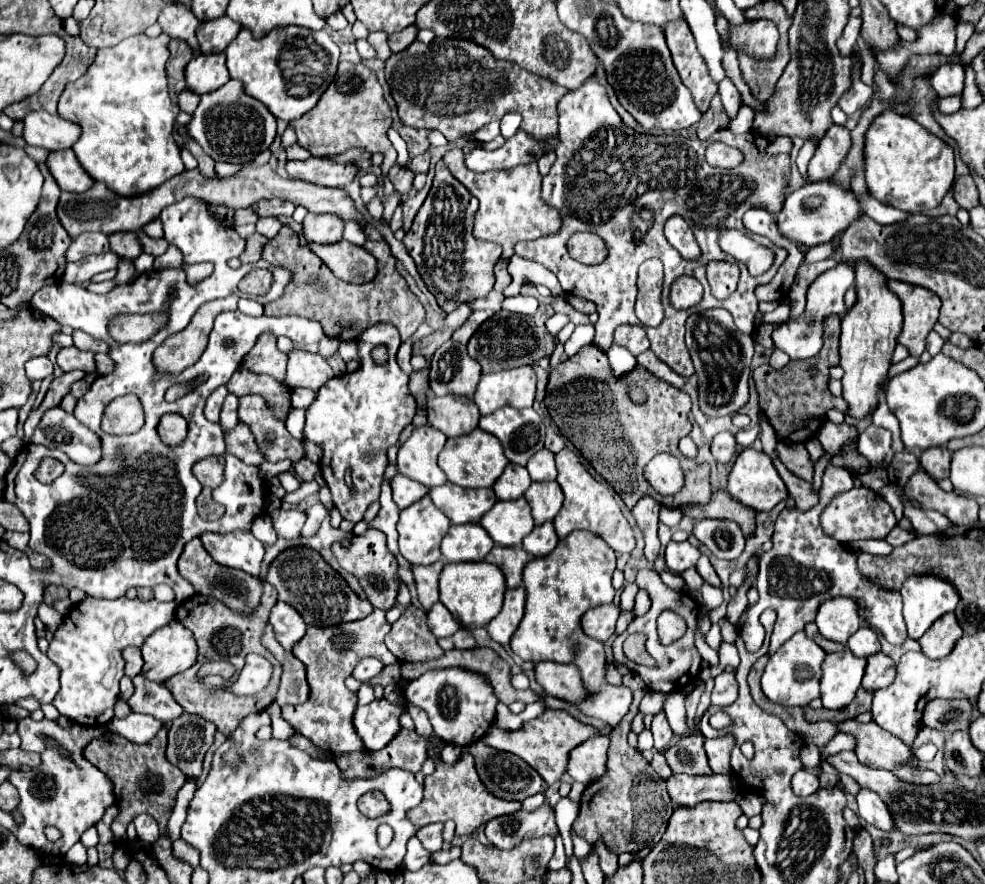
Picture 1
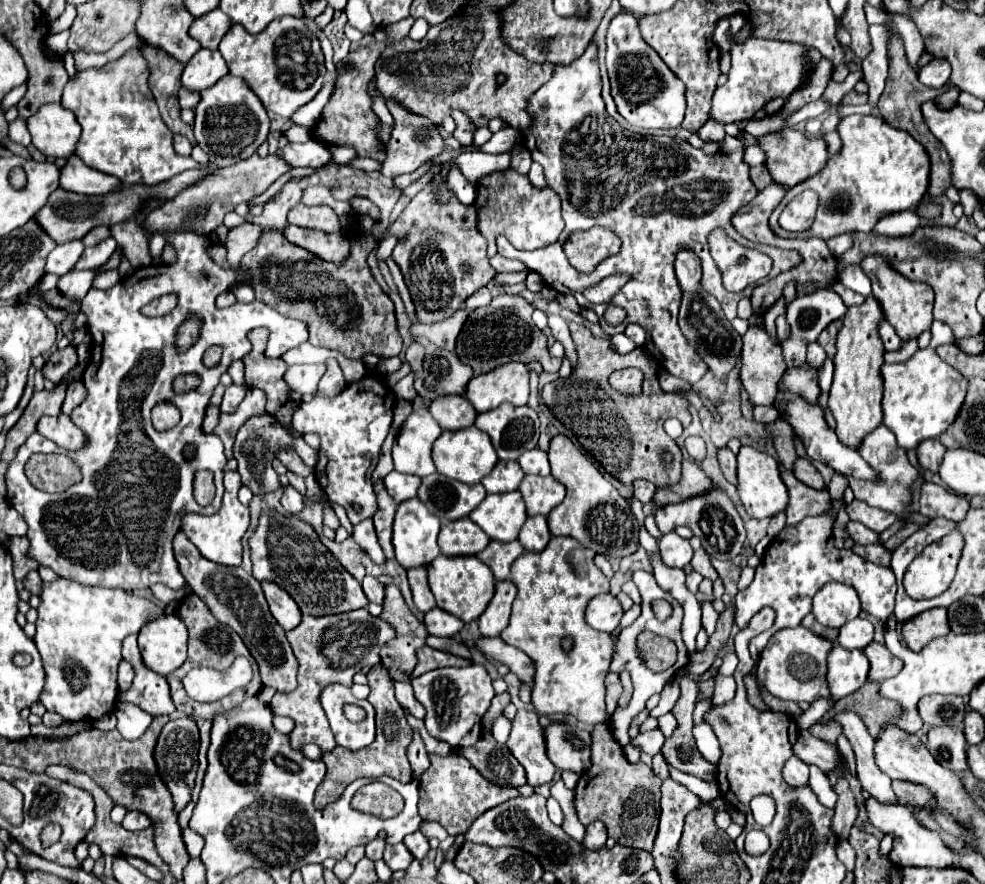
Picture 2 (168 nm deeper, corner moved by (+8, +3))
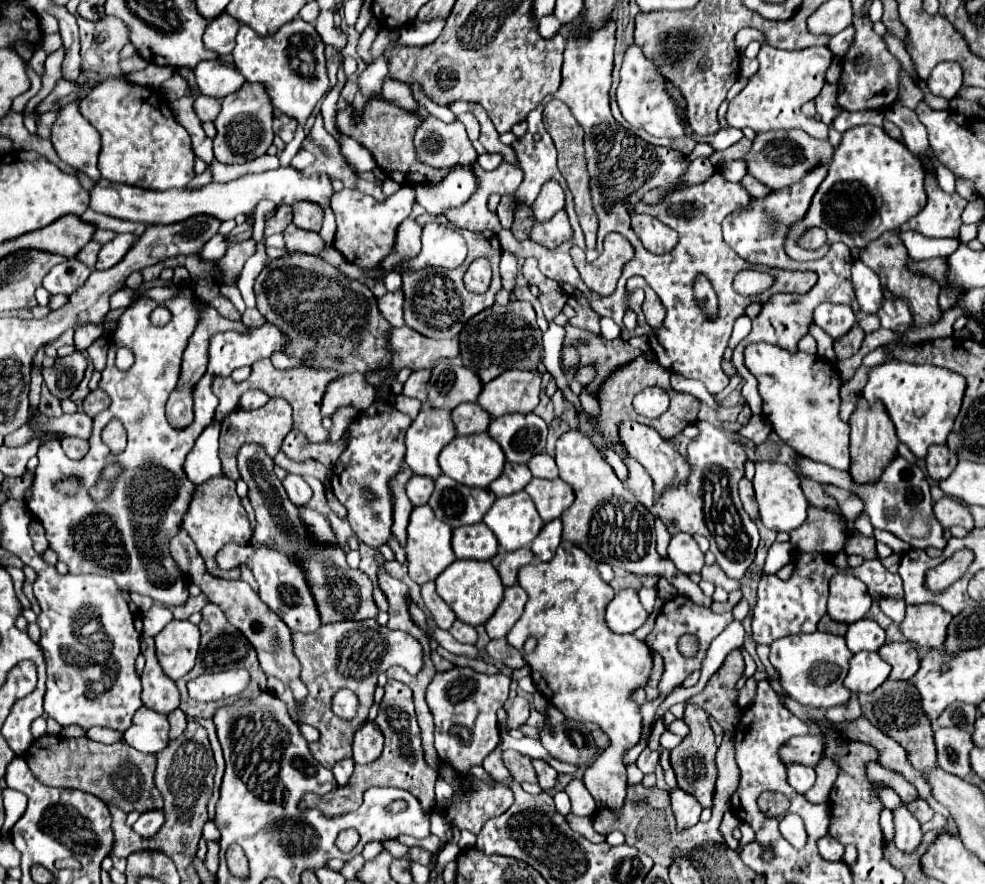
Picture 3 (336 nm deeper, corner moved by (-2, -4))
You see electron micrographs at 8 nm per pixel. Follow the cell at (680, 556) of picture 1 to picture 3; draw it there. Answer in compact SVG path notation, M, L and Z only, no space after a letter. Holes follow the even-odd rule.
M678 533L672 537L668 545L668 557L674 561L678 571L686 575L700 573L700 569L704 567L704 553L700 551L692 535L686 535L686 533Z

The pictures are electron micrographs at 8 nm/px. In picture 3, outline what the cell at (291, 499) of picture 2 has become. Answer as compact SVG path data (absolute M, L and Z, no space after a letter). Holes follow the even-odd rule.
M288 475L284 481L284 489L290 497L290 501L296 505L296 507L302 507L302 505L308 505L308 501L312 499L312 489L310 485L298 477L298 475Z

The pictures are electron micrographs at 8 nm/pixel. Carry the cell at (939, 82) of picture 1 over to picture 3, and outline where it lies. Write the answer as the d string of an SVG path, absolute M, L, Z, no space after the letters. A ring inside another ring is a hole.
M940 63L934 67L926 83L934 95L952 99L962 87L962 67L958 63Z

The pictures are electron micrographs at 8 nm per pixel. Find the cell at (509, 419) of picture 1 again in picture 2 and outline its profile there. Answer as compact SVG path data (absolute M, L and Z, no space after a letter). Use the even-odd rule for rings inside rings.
M500 404L494 410L482 412L478 414L476 428L480 428L482 432L486 432L496 448L496 454L500 460L518 460L522 452L536 448L538 442L538 434L540 434L540 420L538 414L530 408L530 406L512 406L512 404Z

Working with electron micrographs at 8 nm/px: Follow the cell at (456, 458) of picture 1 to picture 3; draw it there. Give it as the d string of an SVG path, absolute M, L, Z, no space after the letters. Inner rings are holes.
M478 433L478 435L456 435L440 453L440 469L444 475L452 477L454 481L468 485L468 487L482 487L486 489L496 477L500 477L504 469L504 453L500 445L488 437L488 433Z

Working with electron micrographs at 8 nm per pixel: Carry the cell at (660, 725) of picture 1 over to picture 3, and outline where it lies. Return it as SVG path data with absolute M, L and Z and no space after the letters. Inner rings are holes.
M646 747L646 749L640 753L636 765L640 767L642 773L652 773L654 767L658 765L658 761L660 761L660 751L652 751L652 749Z

